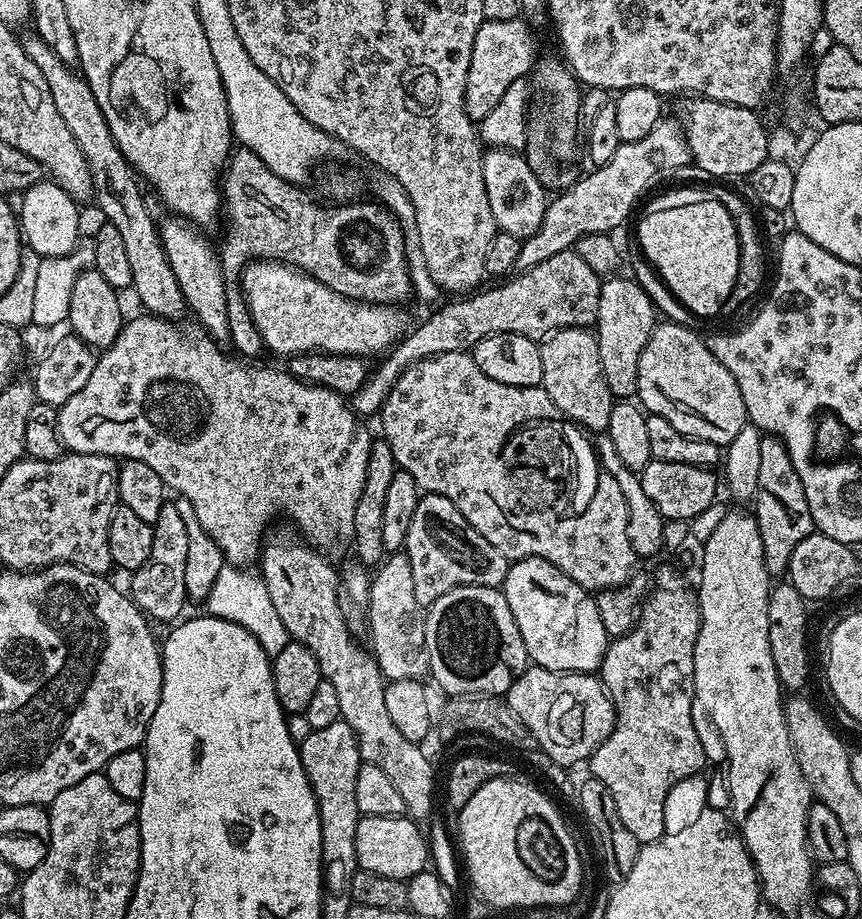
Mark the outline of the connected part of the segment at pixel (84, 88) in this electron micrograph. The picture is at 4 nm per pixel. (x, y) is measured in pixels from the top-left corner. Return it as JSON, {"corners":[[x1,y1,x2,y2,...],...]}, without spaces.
{"corners":[[38,35,23,37,22,43,34,66,42,70,42,78,46,78,46,86,50,86,58,114,62,114,70,134,74,134,74,140,78,146,82,146,82,154,92,174,94,201,100,207,103,219,112,224,114,230,118,230,126,245,126,259,130,261,132,279,131,291,136,292,140,299,140,304,144,307,141,309,153,316,163,316,165,320,179,321,180,315,185,315,186,312,184,295,178,286,178,278,174,278,174,270,170,270,166,250,160,241,157,217,152,217,152,212,144,201,145,189,138,179,136,169,129,164,110,134,110,126,102,114,102,106,98,106,98,98,94,98,94,90,90,90,87,80,73,65,62,62,62,58,58,58,58,54,54,54,54,50,40,40]]}

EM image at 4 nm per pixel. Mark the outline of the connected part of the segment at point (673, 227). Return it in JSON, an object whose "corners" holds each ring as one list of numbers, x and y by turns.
{"corners":[[676,188,673,192,664,192,657,200,648,204,640,225,636,228,636,236,640,239,640,248,644,256,656,267,664,284,693,312,696,316,712,316,721,307,727,305,730,294,734,290,734,278,738,278,738,234,734,230,734,222,730,214,726,214,726,206,714,198,711,191,700,188]]}

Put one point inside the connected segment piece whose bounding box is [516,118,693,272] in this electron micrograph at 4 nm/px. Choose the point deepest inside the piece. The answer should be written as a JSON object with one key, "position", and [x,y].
{"position":[599,202]}

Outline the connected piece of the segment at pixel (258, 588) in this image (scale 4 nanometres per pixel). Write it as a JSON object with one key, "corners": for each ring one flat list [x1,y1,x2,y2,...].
{"corners":[[225,566,214,581,206,599,206,612,209,616,217,616,223,620,242,626,242,630,250,630,254,638,258,638,258,646,266,650,269,657,276,656,290,639,282,617,274,610,274,602,270,602,270,594,266,590,263,579,240,566]]}

